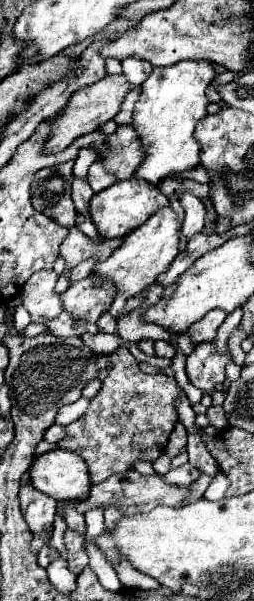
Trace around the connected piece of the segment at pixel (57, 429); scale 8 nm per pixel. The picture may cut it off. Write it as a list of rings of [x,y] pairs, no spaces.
[[[51,425],[51,427],[45,431],[45,435],[43,435],[43,439],[45,439],[47,443],[59,443],[63,437],[65,437],[65,429],[63,429],[61,425]]]

